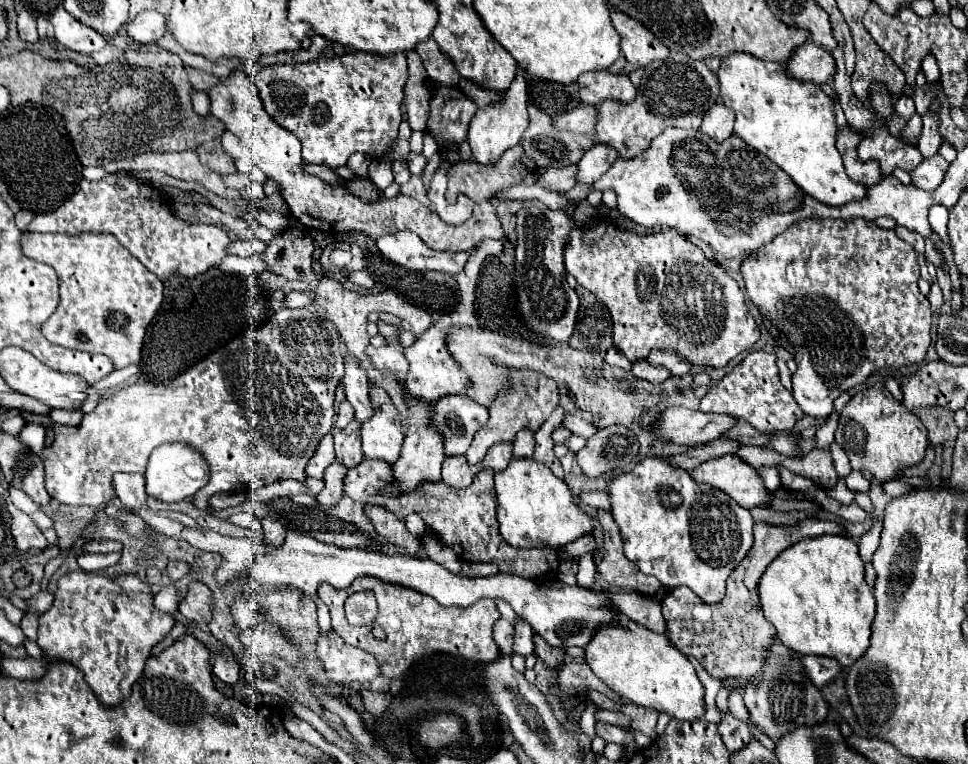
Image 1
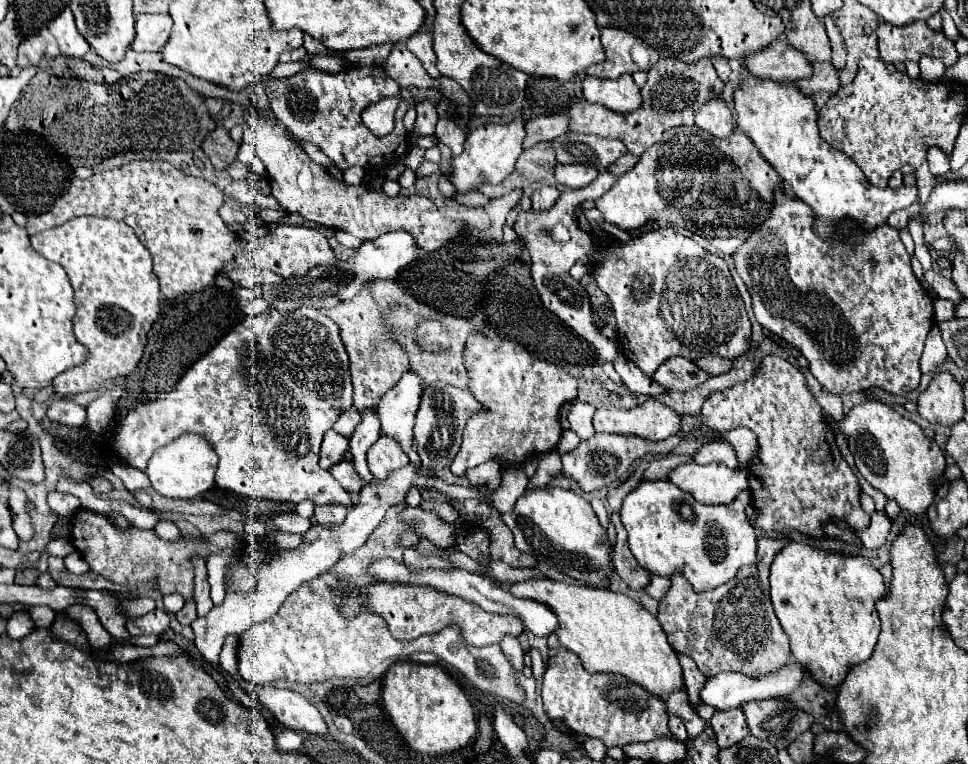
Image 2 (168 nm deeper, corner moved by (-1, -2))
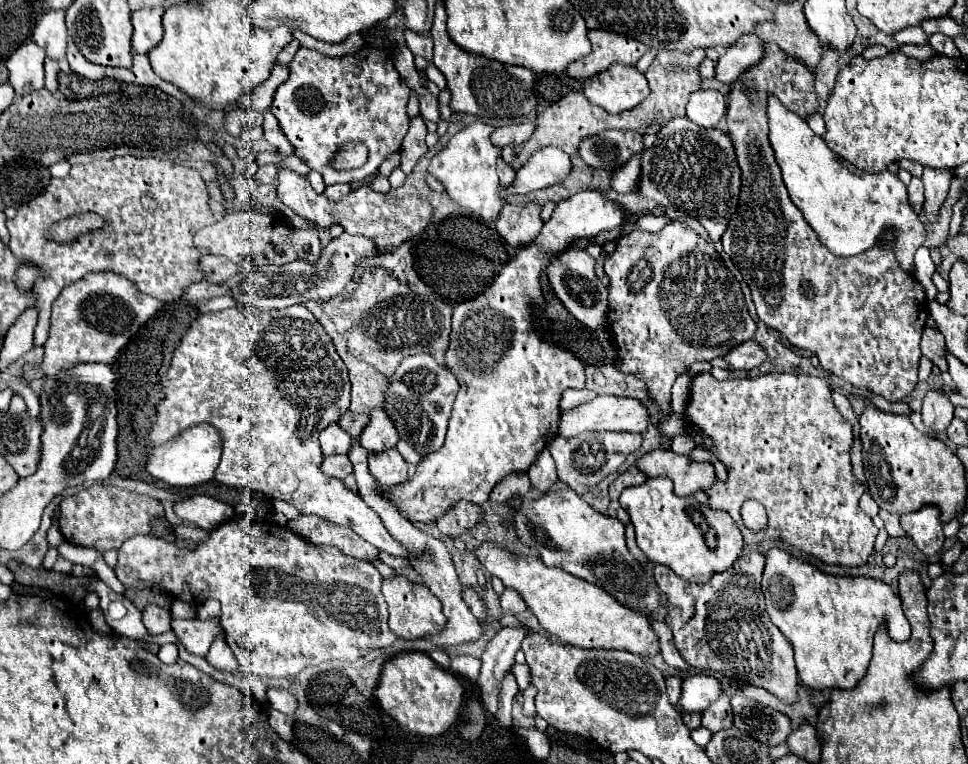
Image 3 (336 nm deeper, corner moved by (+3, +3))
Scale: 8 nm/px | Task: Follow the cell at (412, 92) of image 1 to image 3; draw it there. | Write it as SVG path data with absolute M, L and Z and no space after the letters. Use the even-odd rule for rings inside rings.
M421 116L413 118L411 120L411 126L409 126L409 132L403 140L403 152L401 152L401 168L405 174L409 174L415 166L415 162L427 152L427 144L425 144L425 134L427 134L427 128L425 128L425 122Z

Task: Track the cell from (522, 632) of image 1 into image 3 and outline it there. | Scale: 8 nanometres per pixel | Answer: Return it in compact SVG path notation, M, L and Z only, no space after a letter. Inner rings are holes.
M529 686L529 688L523 692L523 714L525 714L525 716L537 718L537 714L535 714L535 694L537 694L537 690L535 690L533 686Z

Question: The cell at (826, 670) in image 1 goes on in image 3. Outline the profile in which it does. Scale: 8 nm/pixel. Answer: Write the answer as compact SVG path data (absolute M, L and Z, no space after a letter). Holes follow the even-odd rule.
M695 674L687 676L681 686L681 698L677 702L679 714L691 714L691 712L703 712L711 702L715 702L721 694L721 686L717 678L707 674Z

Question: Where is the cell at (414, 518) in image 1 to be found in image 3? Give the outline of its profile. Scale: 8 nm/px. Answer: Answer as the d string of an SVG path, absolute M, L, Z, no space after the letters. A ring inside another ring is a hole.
M375 408L375 410L371 410L369 418L371 418L369 424L365 426L363 434L359 436L359 444L371 454L395 448L395 444L399 442L399 434L397 434L391 418L387 418L385 410Z

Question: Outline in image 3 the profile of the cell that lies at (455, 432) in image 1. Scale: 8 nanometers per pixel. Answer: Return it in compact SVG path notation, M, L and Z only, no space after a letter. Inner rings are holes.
M415 354L405 358L391 376L383 410L393 420L399 438L415 448L421 456L427 456L433 450L439 450L445 442L447 422L457 390L459 384L447 368L439 366L429 354Z

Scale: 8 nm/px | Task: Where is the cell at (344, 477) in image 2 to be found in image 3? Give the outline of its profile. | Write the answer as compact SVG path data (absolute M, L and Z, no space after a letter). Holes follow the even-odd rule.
M333 454L333 456L325 456L323 458L321 470L327 476L343 480L345 476L349 476L353 472L353 466L351 466L351 462L349 462L349 458L345 454Z

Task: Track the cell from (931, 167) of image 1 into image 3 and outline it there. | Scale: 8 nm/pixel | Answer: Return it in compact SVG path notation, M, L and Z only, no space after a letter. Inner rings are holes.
M775 96L767 104L769 140L783 172L791 200L803 212L809 226L835 256L855 256L881 242L885 232L893 234L893 252L899 266L913 274L913 256L925 240L925 224L911 210L907 188L889 170L879 174L859 172L851 162L839 158L803 118L787 110Z

